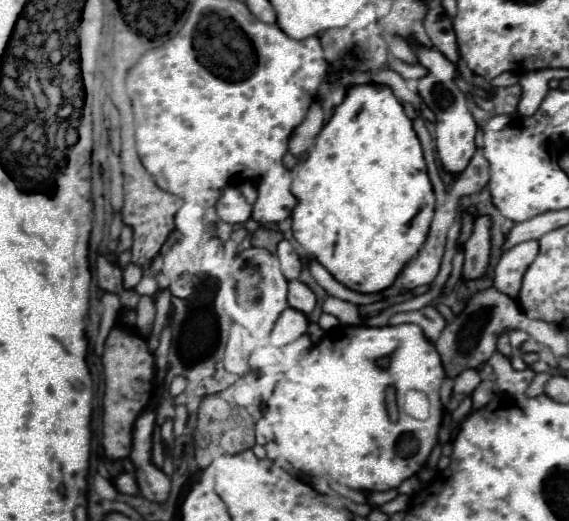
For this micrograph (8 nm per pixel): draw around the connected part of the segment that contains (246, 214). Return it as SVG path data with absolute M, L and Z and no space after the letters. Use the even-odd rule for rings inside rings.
M226 187L220 193L214 209L216 209L218 217L230 225L246 223L252 213L252 205L246 203L246 199L242 197L242 193L236 187Z

